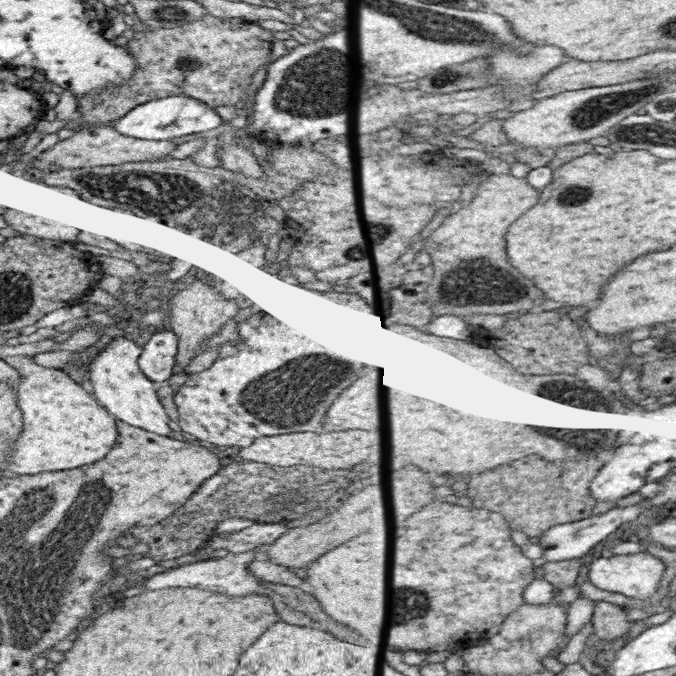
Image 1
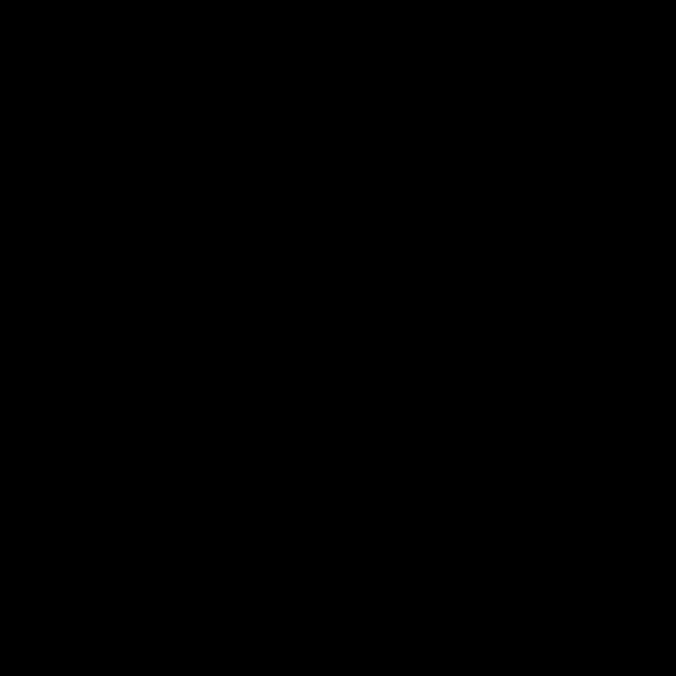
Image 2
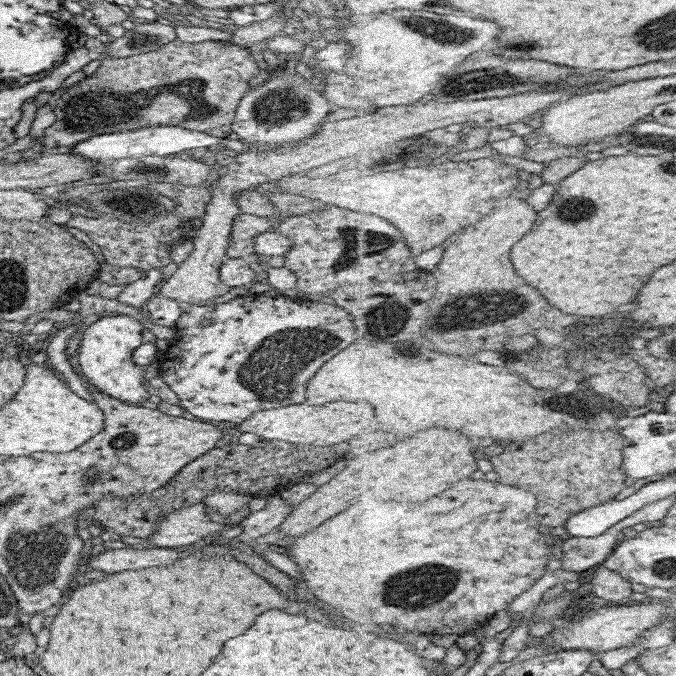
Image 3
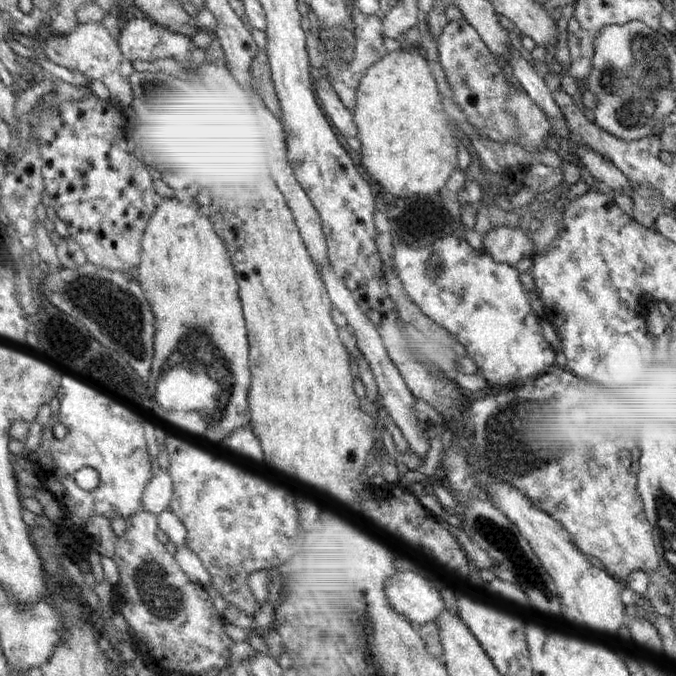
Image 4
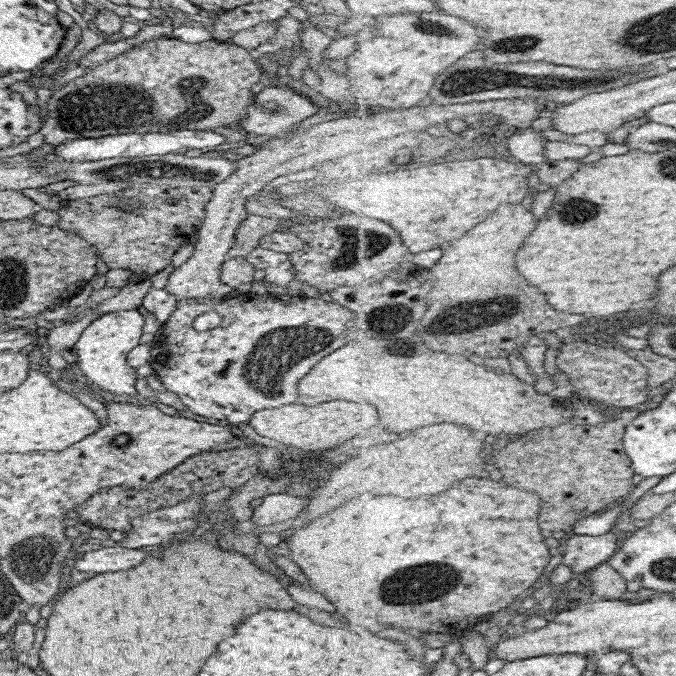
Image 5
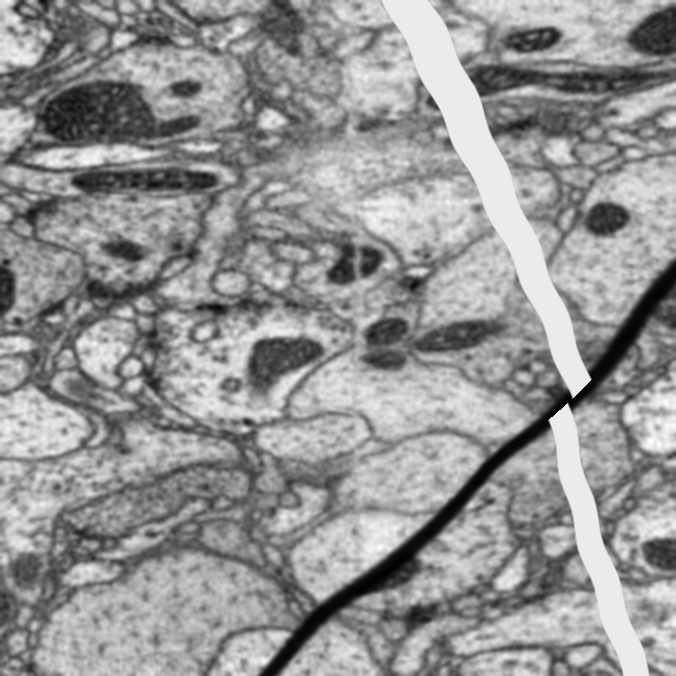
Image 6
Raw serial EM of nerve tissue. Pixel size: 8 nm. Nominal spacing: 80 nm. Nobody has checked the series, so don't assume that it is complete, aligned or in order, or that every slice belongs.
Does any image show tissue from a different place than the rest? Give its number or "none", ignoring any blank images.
4

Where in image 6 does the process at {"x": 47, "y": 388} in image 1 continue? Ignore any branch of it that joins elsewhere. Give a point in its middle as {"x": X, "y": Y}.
{"x": 27, "y": 424}

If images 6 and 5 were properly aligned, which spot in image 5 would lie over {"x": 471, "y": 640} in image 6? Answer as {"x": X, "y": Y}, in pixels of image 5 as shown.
{"x": 507, "y": 649}

